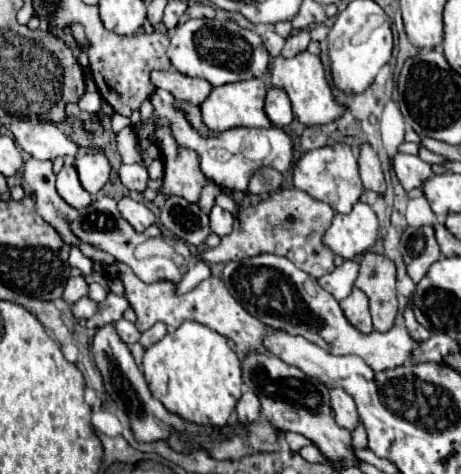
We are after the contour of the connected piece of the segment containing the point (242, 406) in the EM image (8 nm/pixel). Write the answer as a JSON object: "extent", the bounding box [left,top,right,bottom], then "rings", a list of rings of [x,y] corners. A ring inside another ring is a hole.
{"extent":[236,391,260,423],"rings":[[[246,391],[240,397],[240,401],[236,405],[236,417],[240,423],[250,423],[250,421],[260,419],[260,401],[254,391]]]}

